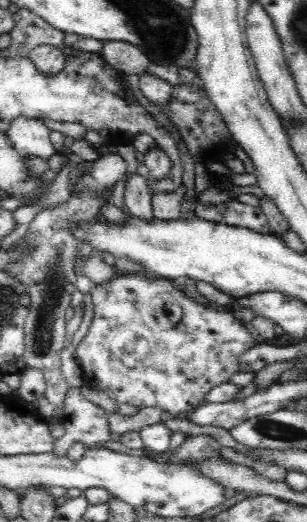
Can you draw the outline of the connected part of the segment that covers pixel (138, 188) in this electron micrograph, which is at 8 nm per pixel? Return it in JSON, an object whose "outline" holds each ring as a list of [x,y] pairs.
{"outline":[[[145,171],[131,173],[123,178],[125,180],[124,203],[129,214],[141,220],[155,220],[152,195],[147,187],[149,177]]]}

